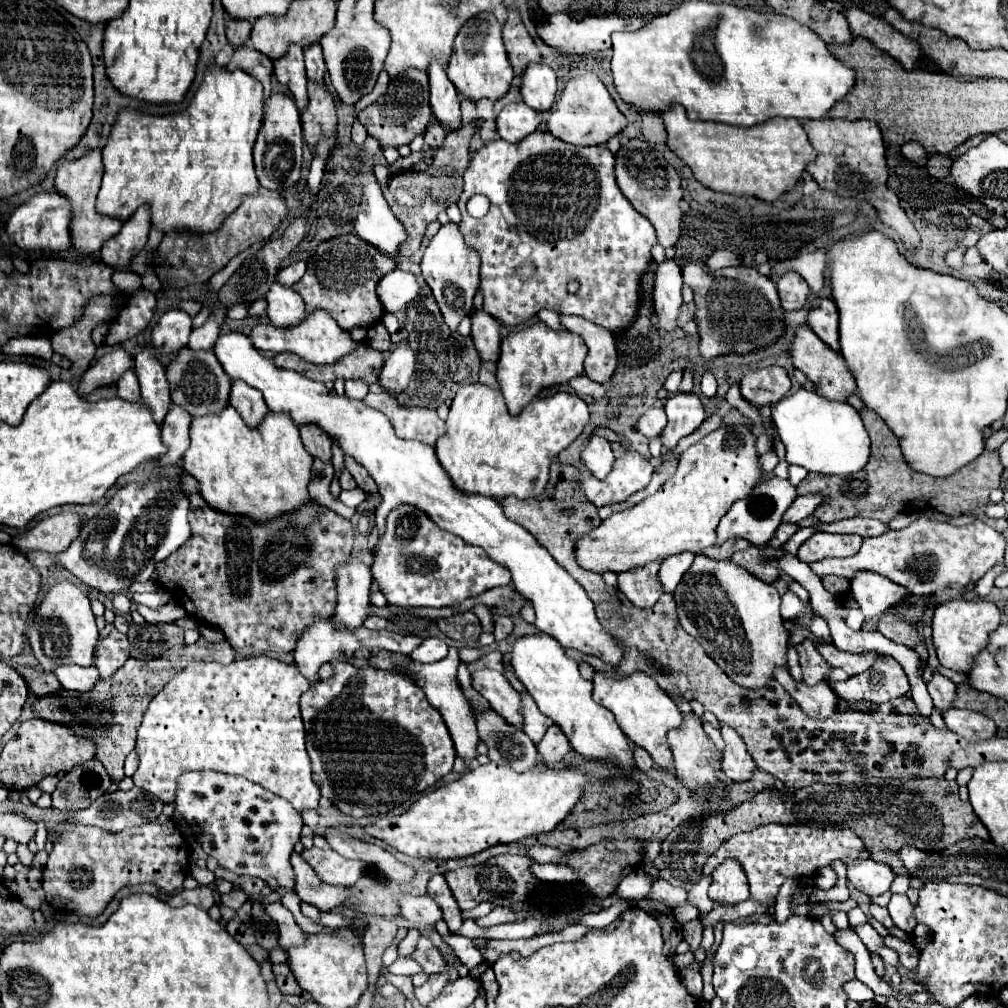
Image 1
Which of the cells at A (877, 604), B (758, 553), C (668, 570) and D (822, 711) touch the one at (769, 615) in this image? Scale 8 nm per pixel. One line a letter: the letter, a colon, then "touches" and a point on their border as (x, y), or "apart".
A: apart
B: touches (749, 572)
C: touches (684, 573)
D: touches (779, 668)

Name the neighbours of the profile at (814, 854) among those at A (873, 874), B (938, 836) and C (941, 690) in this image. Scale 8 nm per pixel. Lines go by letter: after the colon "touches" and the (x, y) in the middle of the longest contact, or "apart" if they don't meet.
A: touches (851, 860)
B: touches (785, 824)
C: apart

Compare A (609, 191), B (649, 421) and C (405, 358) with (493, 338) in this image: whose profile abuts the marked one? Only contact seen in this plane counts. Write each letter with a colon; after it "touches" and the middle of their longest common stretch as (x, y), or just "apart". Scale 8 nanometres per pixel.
A: touches (493, 316)
B: apart
C: apart

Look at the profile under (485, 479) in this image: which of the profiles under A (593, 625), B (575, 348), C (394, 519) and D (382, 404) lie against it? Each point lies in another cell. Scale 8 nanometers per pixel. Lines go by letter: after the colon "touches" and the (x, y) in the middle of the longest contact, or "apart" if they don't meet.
A: touches (454, 483)
B: touches (506, 405)
C: apart
D: touches (442, 435)

